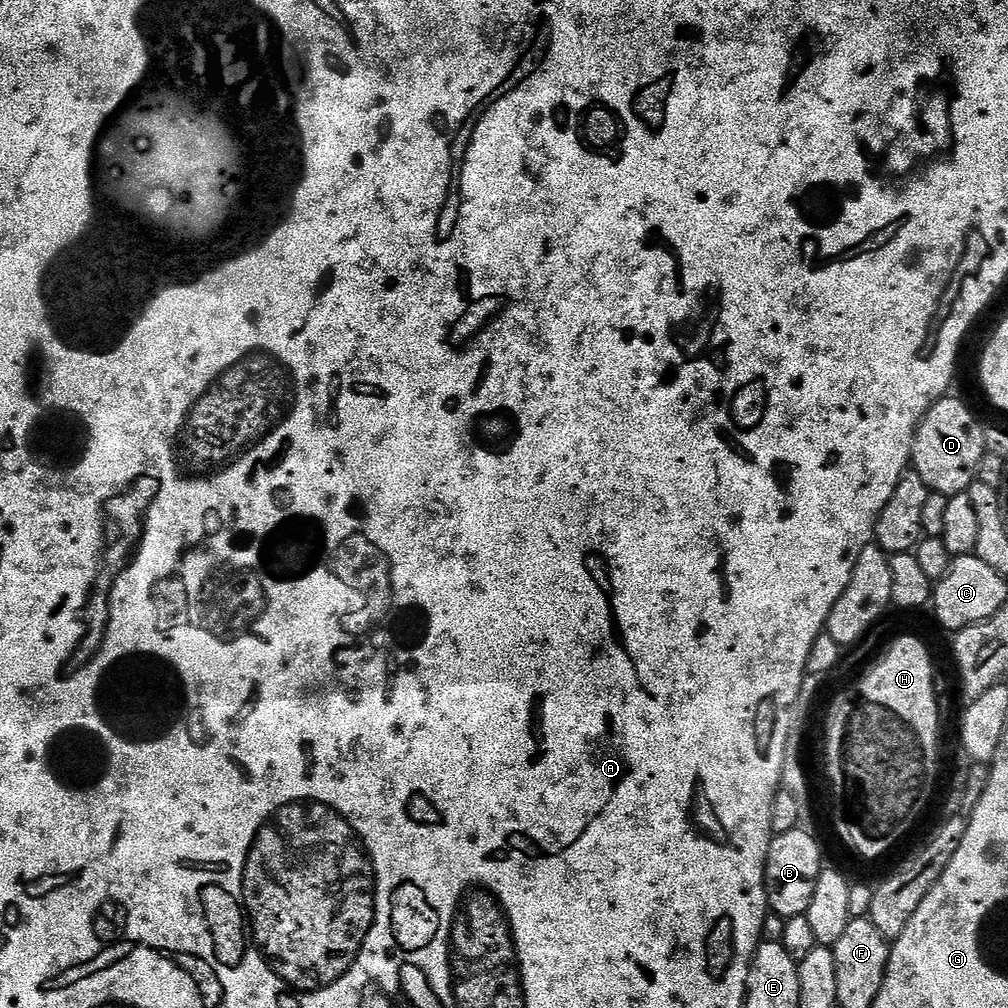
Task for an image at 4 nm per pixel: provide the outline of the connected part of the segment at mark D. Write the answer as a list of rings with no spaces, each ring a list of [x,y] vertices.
[[[948,399],[937,400],[916,428],[910,464],[929,490],[950,497],[967,492],[974,483],[978,476],[976,471],[986,457],[986,449],[985,425],[976,421],[975,414],[962,401]]]

